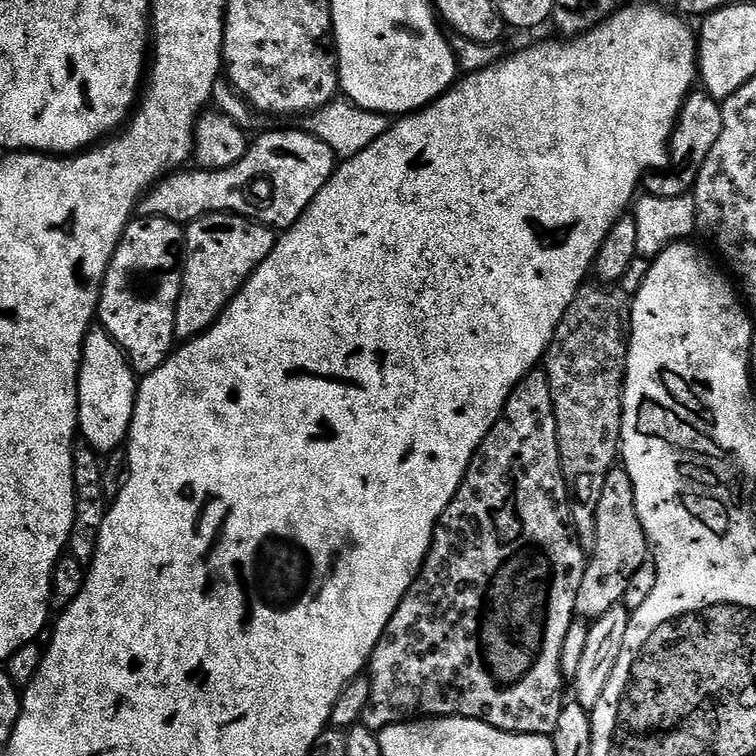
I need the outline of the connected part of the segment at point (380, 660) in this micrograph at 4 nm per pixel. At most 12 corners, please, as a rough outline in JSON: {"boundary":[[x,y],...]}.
{"boundary":[[527,372],[366,669],[362,723],[551,736],[586,550]]}

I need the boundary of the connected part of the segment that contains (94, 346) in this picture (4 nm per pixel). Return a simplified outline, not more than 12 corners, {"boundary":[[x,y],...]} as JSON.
{"boundary":[[99,326],[84,338],[78,432],[98,454],[132,429],[137,373]]}

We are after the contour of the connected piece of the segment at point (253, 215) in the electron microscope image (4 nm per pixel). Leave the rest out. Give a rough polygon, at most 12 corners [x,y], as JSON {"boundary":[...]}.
{"boundary":[[311,131],[268,132],[225,168],[176,170],[140,216],[215,212],[286,230],[338,157]]}

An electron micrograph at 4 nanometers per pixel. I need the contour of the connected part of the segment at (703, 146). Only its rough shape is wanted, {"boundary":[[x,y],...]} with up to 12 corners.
{"boundary":[[689,92],[668,165],[644,177],[659,199],[689,195],[721,134],[721,101]]}

